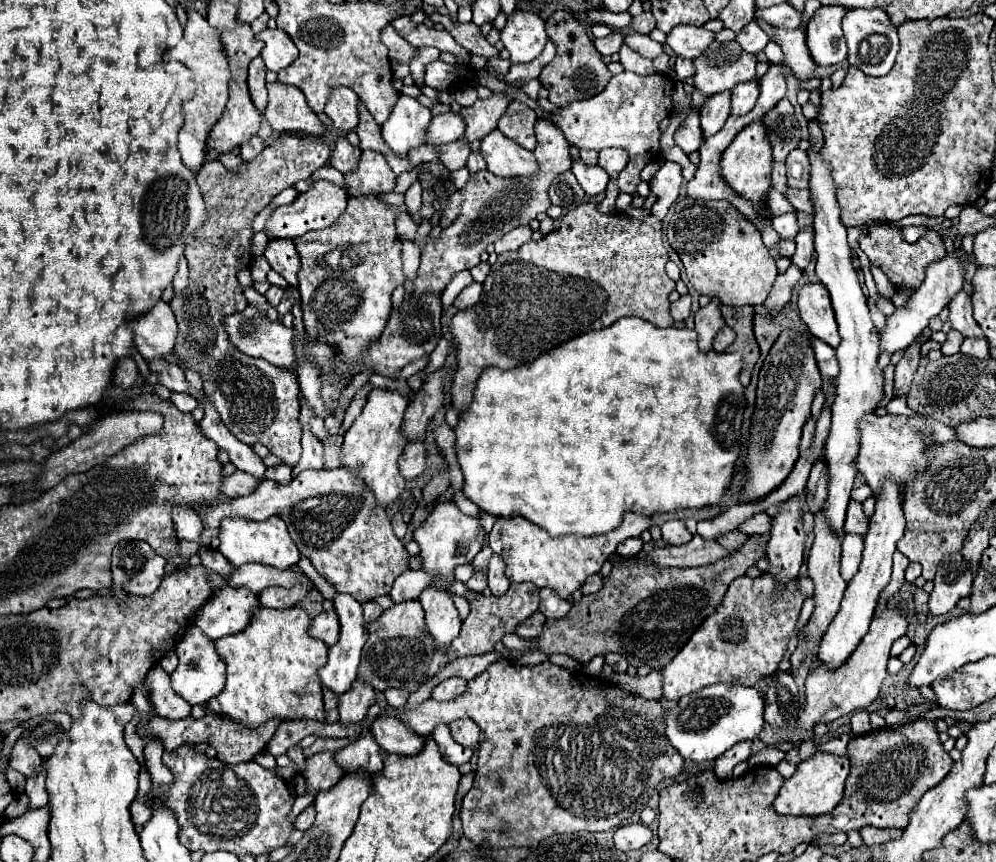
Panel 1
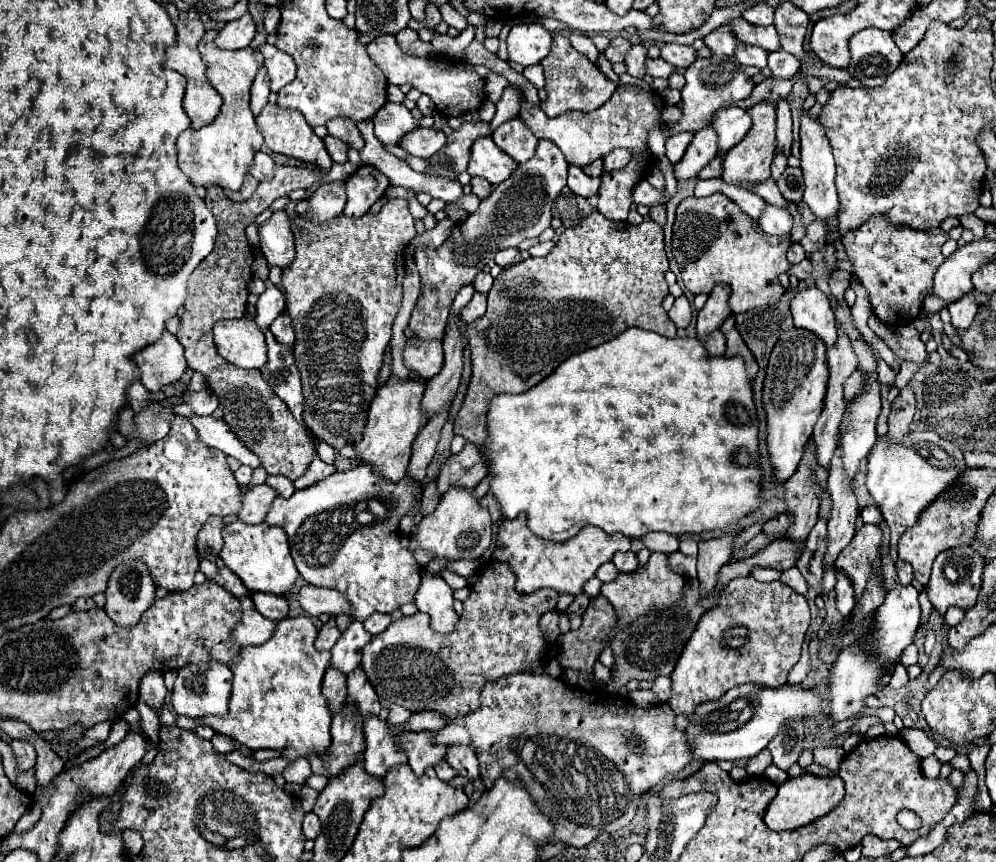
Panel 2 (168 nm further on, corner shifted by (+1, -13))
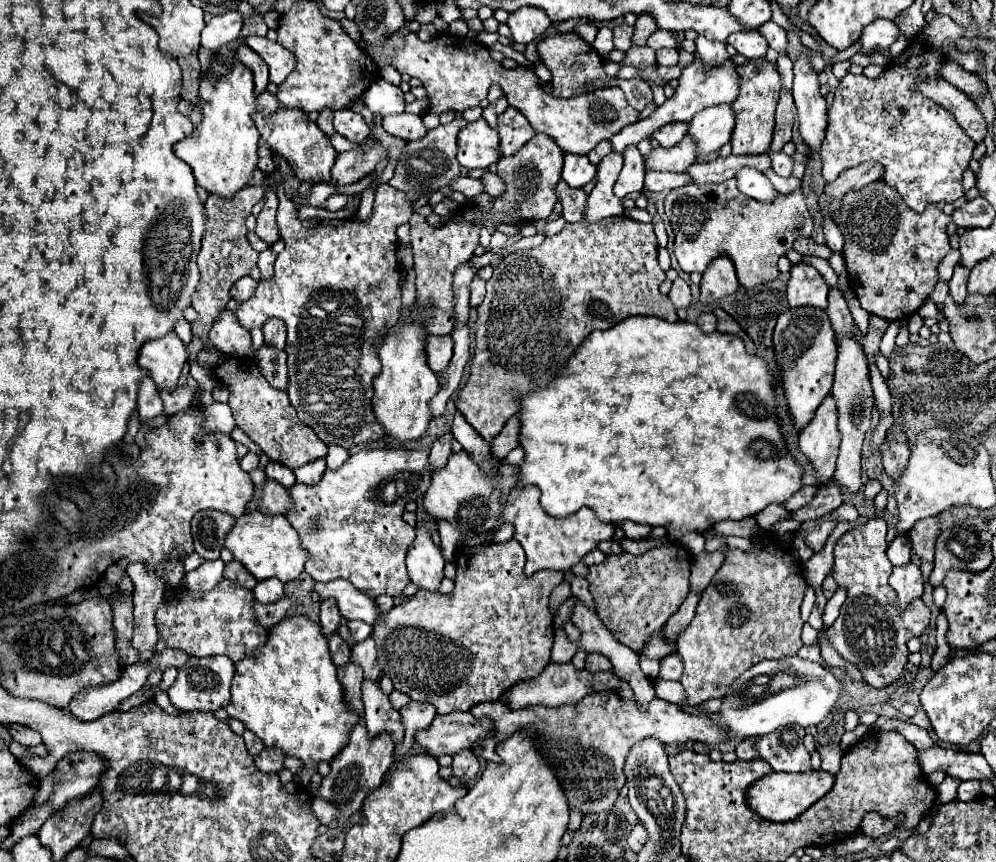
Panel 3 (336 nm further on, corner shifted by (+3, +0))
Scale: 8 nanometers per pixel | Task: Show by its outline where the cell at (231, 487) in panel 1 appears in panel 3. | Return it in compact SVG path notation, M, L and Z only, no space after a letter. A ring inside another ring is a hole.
M266 478L262 484L258 510L264 514L284 514L292 506L292 500L288 496L288 490L280 486L276 480Z

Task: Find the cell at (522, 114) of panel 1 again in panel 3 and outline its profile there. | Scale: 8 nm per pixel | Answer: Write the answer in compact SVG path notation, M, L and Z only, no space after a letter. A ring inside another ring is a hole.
M512 106L506 108L498 118L498 134L500 134L500 152L502 156L516 154L536 132L530 122Z

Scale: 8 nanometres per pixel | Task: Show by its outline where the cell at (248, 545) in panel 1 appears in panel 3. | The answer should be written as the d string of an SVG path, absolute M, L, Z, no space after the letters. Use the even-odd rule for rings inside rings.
M258 510L246 512L240 518L236 518L236 524L226 534L224 546L232 552L234 560L238 560L252 576L256 576L256 580L278 578L284 584L296 580L304 570L304 562L308 558L306 550L300 548L296 530L288 524L288 520L282 514L266 516Z

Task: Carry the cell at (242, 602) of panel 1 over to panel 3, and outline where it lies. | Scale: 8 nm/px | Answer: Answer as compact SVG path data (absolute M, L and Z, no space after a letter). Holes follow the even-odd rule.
M282 598L274 604L260 604L260 602L254 602L254 612L256 612L256 620L260 626L264 628L272 628L274 624L278 624L286 614L288 610L292 608L292 600L290 598Z

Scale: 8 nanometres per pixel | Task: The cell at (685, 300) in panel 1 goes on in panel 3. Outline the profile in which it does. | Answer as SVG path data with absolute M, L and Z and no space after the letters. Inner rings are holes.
M676 278L672 282L672 290L670 290L668 298L676 308L686 308L690 304L690 286L682 278Z

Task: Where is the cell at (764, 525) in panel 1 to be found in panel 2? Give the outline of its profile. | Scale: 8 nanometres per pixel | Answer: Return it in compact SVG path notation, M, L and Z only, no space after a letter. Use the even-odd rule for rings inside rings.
M782 513L782 515L774 517L774 519L770 519L768 523L764 523L762 531L770 533L770 535L784 535L786 529L790 527L790 523L792 523L792 517L788 513Z

